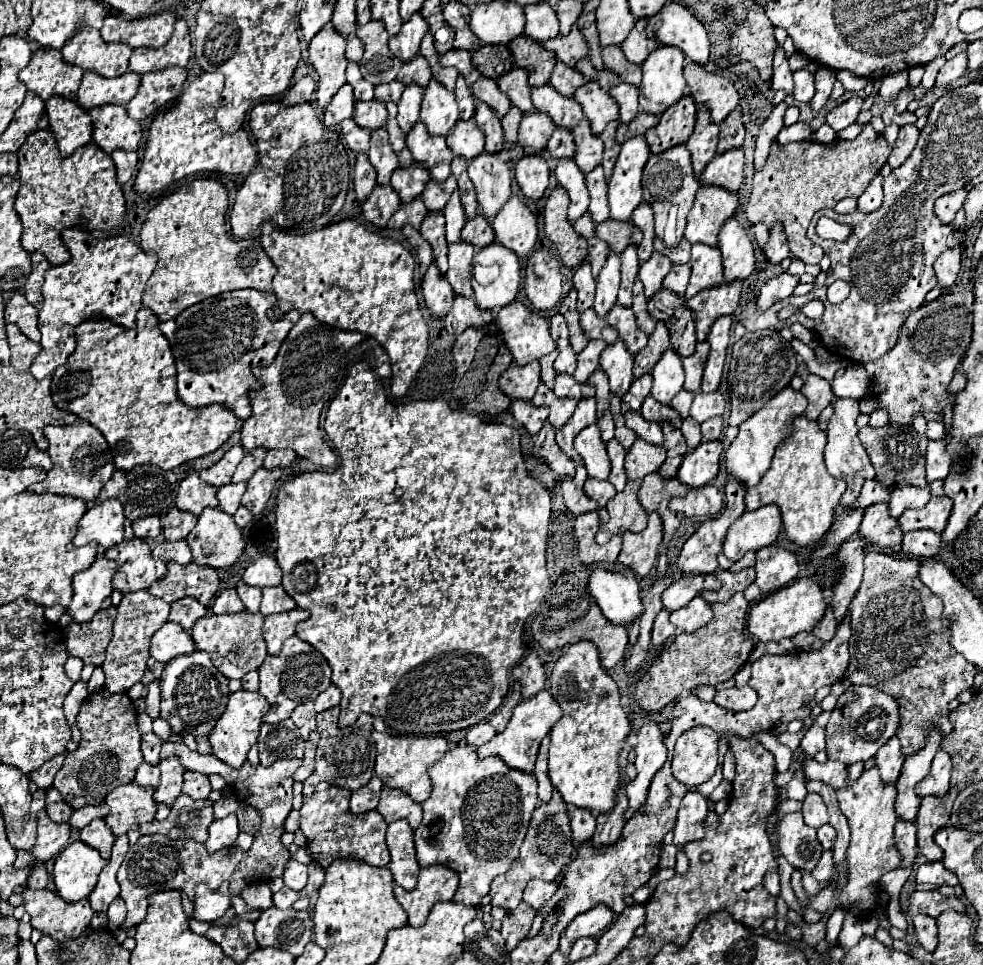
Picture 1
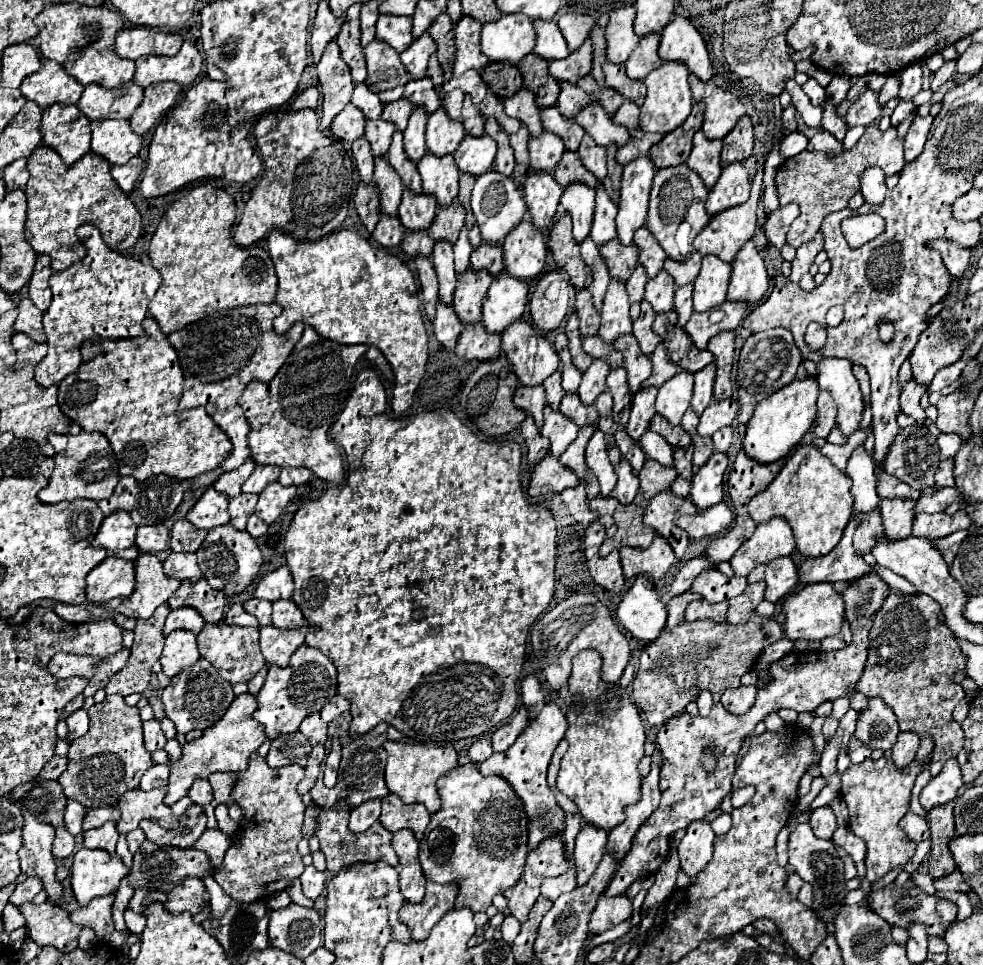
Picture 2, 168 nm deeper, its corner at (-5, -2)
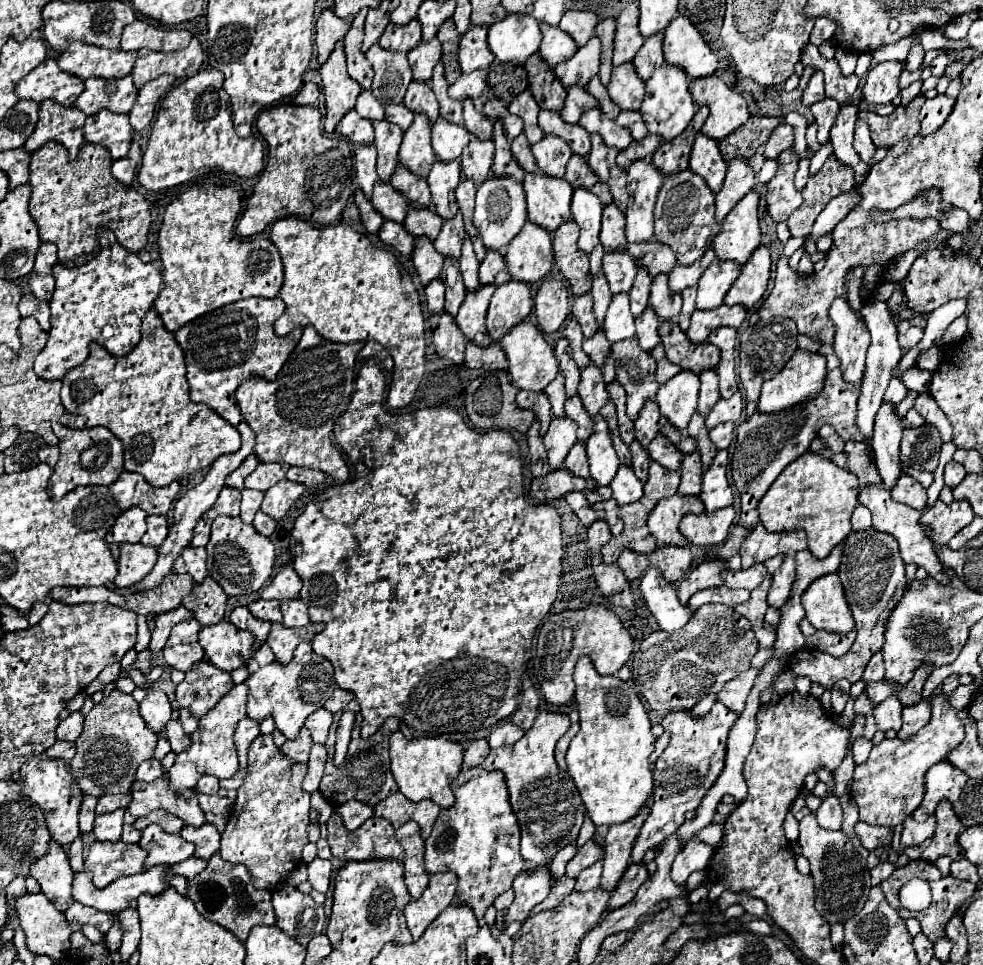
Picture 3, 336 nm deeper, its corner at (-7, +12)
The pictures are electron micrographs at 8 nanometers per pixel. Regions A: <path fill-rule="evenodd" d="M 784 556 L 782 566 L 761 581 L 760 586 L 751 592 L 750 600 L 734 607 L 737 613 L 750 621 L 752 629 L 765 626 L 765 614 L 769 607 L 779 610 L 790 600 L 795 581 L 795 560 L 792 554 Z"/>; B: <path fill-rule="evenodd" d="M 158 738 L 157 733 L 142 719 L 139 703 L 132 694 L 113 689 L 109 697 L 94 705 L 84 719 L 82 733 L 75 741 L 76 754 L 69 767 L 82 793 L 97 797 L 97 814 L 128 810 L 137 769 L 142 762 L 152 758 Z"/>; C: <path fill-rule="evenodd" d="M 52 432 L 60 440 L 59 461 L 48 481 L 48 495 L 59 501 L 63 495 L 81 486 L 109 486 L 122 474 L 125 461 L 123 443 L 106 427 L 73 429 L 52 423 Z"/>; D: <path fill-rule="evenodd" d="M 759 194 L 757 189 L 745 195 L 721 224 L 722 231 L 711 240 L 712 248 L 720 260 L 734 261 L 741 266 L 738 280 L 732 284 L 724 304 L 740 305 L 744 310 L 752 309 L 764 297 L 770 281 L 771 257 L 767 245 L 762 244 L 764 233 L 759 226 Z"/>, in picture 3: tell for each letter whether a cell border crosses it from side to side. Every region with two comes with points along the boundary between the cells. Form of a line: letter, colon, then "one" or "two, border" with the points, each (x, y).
A: two, border (772, 574), (771, 585), (766, 595), (766, 603), (769, 606)
B: two, border (129, 791), (104, 794), (98, 799)
C: one
D: two, border (761, 244), (753, 251), (749, 259), (740, 265)

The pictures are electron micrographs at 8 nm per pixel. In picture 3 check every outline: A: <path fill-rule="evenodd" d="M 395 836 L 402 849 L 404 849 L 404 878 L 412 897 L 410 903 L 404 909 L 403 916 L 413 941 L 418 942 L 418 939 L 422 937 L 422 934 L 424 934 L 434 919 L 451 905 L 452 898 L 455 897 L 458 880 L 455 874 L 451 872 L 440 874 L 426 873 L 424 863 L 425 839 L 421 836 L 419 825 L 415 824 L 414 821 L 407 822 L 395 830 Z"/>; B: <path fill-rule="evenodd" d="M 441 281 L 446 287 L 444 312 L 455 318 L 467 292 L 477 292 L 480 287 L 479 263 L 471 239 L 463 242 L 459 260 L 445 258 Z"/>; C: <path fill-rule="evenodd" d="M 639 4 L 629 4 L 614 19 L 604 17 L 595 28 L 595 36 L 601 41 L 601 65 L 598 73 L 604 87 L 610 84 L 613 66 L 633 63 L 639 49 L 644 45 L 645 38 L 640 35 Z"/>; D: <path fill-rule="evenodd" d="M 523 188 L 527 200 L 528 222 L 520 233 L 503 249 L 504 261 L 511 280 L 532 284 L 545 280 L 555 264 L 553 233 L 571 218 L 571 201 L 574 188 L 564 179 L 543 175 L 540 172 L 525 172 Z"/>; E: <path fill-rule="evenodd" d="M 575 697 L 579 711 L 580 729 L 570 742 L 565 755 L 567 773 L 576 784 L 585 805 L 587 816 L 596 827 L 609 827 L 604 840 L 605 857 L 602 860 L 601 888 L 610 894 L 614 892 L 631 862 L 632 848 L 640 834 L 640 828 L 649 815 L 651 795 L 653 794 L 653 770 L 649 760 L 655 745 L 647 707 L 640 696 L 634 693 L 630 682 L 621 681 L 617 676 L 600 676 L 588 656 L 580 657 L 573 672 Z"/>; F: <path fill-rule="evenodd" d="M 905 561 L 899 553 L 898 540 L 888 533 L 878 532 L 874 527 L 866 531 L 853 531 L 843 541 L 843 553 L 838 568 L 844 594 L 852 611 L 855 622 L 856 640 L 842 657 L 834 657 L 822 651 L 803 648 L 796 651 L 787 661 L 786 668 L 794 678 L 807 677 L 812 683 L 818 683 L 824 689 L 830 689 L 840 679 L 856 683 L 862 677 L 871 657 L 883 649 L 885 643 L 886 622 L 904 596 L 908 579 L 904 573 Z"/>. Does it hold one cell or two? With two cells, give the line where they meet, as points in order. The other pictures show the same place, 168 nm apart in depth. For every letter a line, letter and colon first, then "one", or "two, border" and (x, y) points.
A: two, border (429, 874), (428, 882), (420, 896), (412, 899)
B: two, border (457, 261), (459, 272), (467, 291)
C: two, border (615, 19), (616, 27), (612, 49), (613, 65)
D: two, border (528, 221), (530, 220), (542, 226), (551, 235)
E: two, border (646, 806), (631, 818), (612, 824), (609, 827)
F: one

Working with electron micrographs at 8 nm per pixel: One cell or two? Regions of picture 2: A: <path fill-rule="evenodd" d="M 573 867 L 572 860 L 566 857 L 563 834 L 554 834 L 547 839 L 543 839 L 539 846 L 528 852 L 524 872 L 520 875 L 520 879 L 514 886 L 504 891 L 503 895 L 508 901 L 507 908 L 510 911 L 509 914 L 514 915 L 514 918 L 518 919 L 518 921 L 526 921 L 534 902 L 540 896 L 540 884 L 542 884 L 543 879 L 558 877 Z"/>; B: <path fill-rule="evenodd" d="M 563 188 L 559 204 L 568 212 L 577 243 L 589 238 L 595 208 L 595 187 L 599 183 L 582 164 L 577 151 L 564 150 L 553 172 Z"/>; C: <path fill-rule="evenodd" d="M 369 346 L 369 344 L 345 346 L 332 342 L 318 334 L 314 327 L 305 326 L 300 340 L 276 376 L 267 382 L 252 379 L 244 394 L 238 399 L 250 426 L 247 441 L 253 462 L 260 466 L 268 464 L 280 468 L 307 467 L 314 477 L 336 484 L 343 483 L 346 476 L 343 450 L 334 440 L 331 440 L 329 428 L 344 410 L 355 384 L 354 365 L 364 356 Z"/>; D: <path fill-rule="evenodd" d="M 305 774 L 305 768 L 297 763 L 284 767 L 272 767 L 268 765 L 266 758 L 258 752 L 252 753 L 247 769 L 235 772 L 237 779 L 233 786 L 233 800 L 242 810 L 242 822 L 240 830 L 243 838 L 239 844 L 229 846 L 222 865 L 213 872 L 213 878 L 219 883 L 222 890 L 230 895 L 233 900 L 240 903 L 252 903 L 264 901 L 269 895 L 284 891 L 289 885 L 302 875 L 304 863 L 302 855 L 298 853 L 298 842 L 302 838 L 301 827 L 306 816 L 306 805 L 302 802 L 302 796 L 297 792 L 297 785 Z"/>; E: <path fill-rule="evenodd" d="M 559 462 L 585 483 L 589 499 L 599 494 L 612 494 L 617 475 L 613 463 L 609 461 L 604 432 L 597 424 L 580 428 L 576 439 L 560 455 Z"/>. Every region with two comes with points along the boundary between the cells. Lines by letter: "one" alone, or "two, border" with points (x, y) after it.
A: one
B: two, border (563, 188), (571, 182), (578, 181), (585, 182), (593, 189)
C: one
D: one
E: two, border (597, 427), (587, 441), (584, 459), (585, 464), (595, 476), (601, 493)

